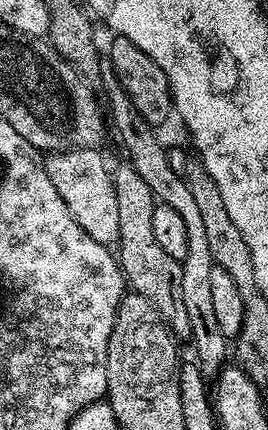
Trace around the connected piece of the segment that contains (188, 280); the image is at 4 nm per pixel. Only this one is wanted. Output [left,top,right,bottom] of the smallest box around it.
[104,69,230,373]

